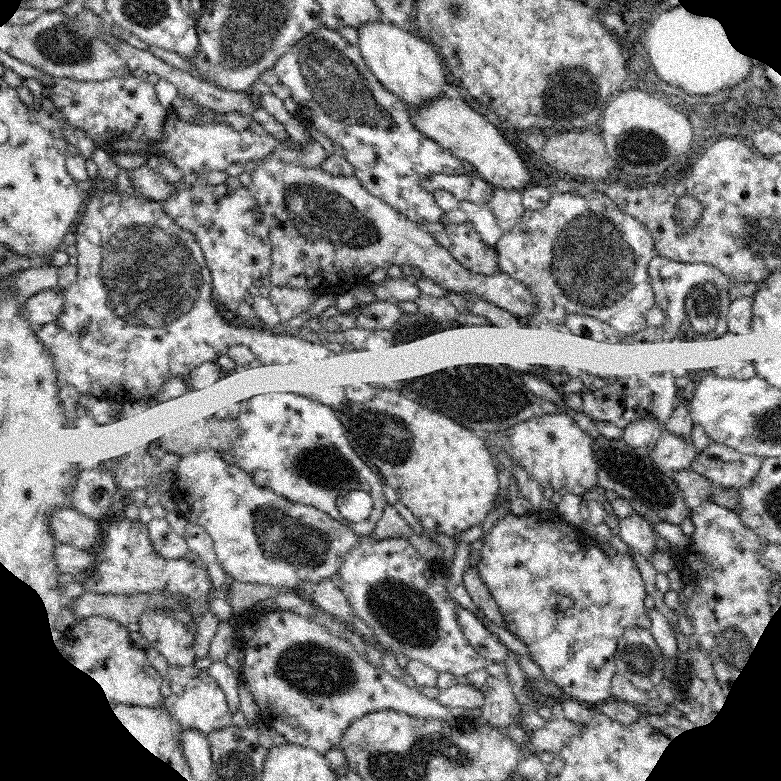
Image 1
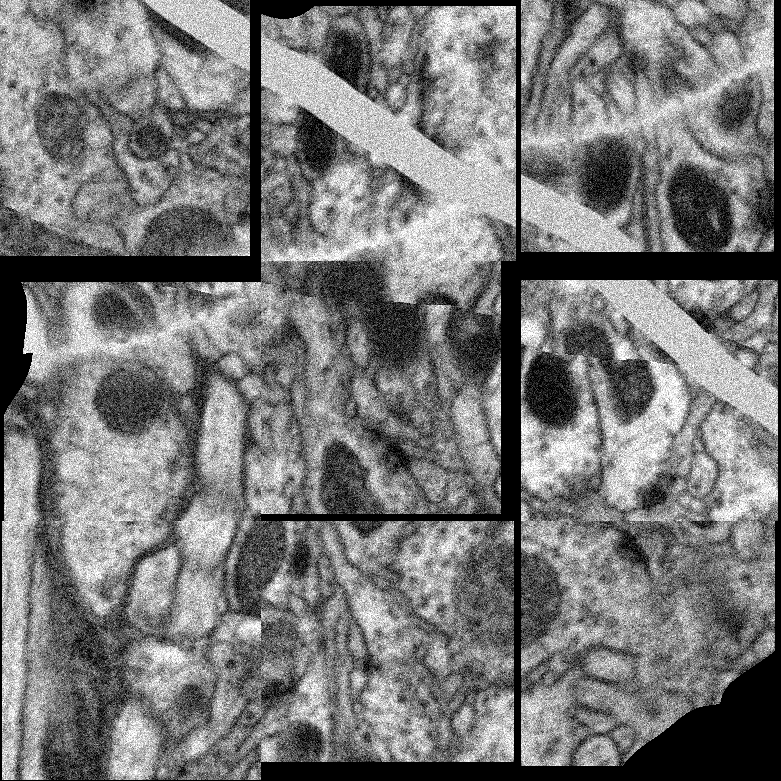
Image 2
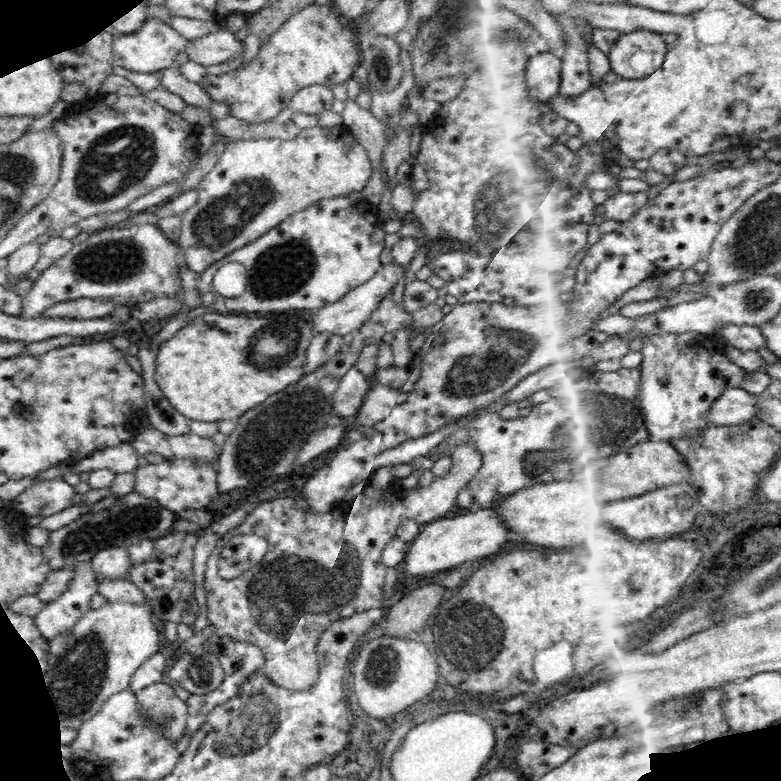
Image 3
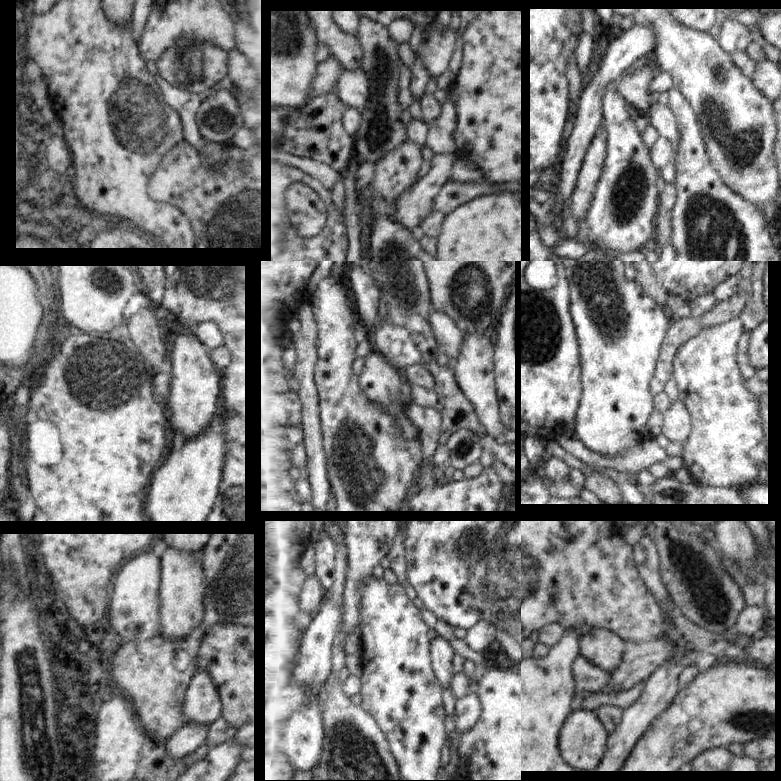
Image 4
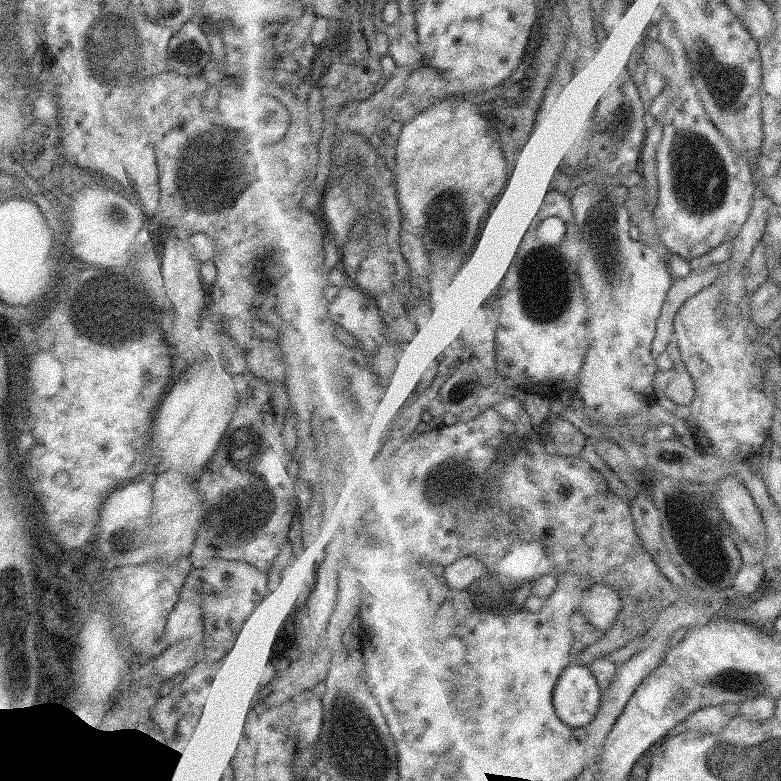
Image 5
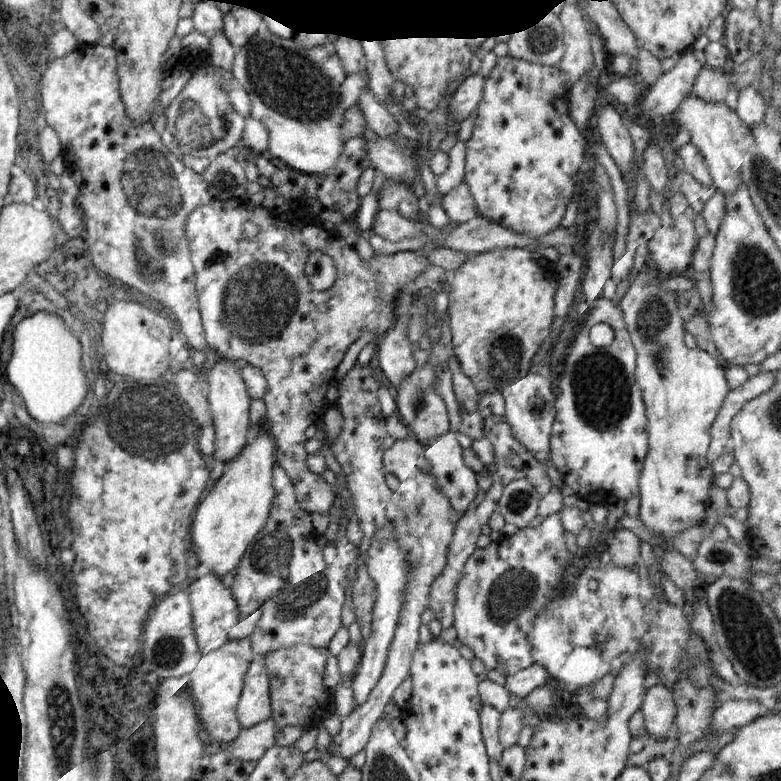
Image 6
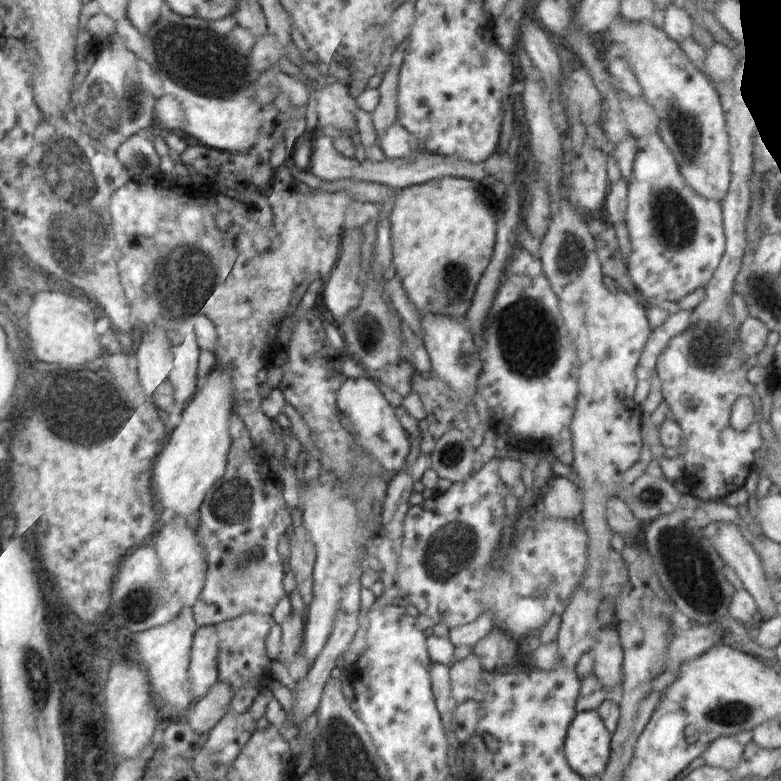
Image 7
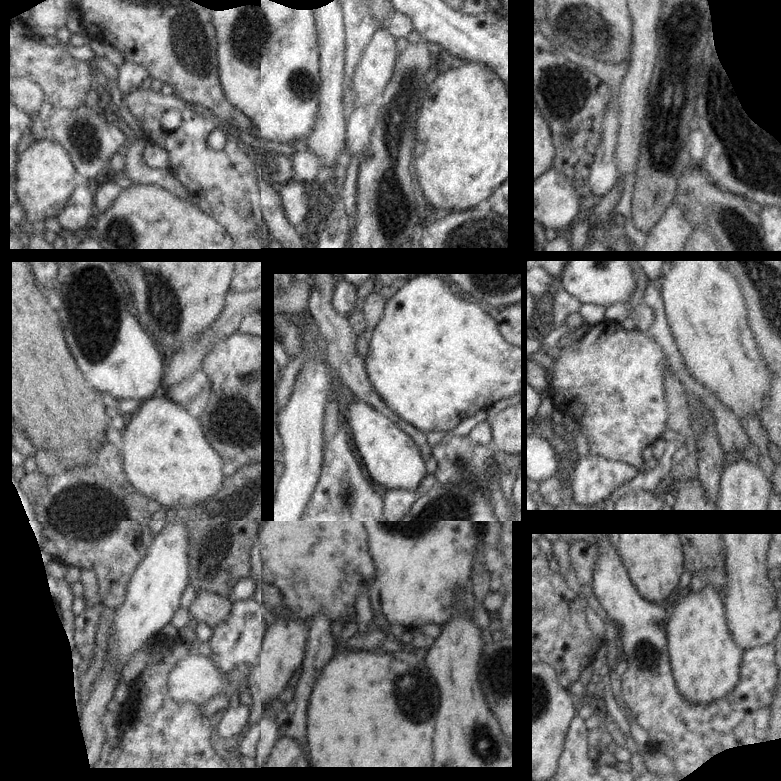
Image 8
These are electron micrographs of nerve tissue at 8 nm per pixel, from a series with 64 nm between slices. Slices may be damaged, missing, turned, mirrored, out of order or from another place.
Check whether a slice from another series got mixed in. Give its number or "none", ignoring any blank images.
8

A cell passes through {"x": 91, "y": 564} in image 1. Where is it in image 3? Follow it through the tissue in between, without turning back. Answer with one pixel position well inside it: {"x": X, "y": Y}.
{"x": 350, "y": 0}

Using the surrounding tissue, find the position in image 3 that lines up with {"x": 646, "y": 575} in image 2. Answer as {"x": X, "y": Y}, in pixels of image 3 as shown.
{"x": 453, "y": 100}

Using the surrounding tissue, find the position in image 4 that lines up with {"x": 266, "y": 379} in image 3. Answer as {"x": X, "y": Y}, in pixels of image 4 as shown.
{"x": 441, "y": 279}

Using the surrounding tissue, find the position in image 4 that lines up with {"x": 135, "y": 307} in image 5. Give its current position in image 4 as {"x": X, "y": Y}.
{"x": 133, "y": 371}

